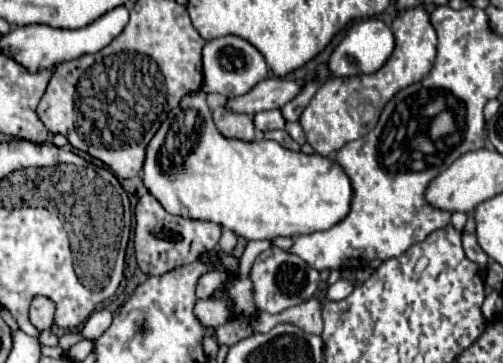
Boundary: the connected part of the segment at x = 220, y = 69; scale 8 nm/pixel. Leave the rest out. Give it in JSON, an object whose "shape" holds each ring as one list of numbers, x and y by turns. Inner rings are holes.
{"shape":[[221,36,215,40,209,40,203,48,203,86,201,90,205,94,217,92,223,96,239,96,245,94,253,84,267,78,267,64,263,56,257,52,255,46,251,46,247,40,239,36]]}

